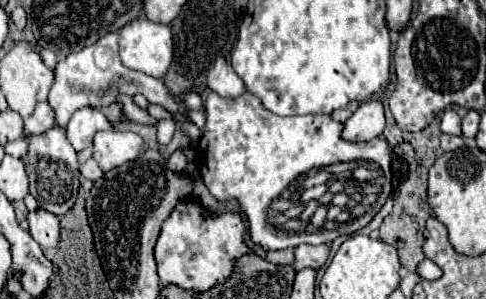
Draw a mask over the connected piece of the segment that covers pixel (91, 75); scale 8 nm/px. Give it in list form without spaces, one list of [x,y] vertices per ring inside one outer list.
[[[108,33],[98,43],[84,47],[78,53],[70,53],[66,59],[62,59],[58,63],[54,77],[56,79],[50,89],[48,103],[56,111],[56,125],[60,125],[60,127],[66,127],[68,119],[72,117],[72,113],[76,109],[86,107],[86,105],[108,107],[116,99],[118,93],[126,93],[126,95],[142,93],[148,99],[148,103],[160,105],[162,109],[166,109],[170,113],[174,113],[182,107],[182,103],[168,91],[164,79],[156,79],[156,77],[132,71],[122,65],[120,57],[118,57],[118,35],[116,33]]]

